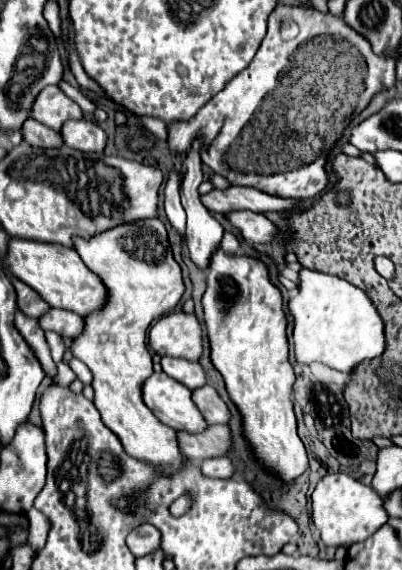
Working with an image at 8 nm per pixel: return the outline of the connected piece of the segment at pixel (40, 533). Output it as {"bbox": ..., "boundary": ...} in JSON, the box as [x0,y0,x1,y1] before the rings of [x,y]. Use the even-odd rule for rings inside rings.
{"bbox":[28,508,48,552],"boundary":[[[32,508],[28,514],[30,526],[28,526],[28,544],[30,548],[34,548],[34,552],[40,552],[46,544],[46,536],[48,536],[48,520],[42,512],[38,512],[36,508]]]}

